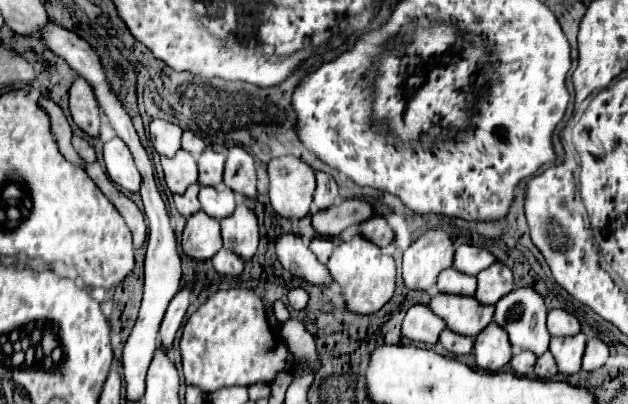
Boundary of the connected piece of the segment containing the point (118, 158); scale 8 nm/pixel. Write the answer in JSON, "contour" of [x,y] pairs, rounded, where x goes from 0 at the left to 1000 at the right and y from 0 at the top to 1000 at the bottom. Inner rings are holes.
{"contour":[[[178,342],[175,351],[166,356],[166,406],[172,421],[175,446],[204,470],[204,475],[220,475],[226,436],[213,406],[210,376],[191,342]]]}

